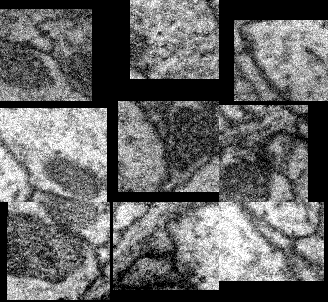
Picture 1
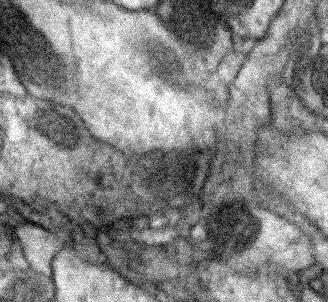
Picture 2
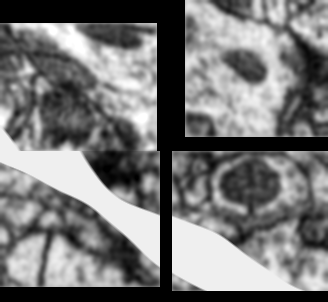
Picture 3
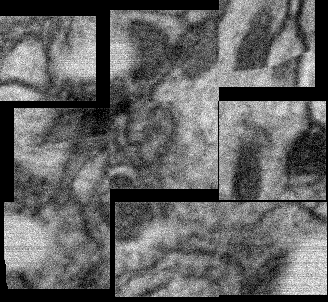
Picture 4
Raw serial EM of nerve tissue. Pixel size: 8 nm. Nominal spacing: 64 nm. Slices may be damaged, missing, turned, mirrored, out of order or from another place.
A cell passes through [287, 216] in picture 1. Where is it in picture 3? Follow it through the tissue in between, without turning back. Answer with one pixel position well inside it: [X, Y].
[260, 182]

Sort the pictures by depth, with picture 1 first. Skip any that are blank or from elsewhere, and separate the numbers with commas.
1, 2, 4, 3

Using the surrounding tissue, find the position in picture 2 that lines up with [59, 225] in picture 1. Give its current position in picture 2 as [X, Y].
[204, 9]

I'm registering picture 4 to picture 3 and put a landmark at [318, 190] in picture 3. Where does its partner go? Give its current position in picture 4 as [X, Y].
[126, 278]

